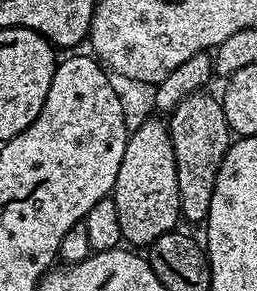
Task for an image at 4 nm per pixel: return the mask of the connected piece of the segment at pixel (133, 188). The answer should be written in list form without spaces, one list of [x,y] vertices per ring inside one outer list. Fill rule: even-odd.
[[[164,120],[145,121],[130,132],[111,196],[115,207],[119,207],[119,231],[130,246],[148,247],[155,239],[159,239],[159,235],[174,232],[178,228],[177,221],[182,220],[179,175],[175,147],[171,143],[169,126]]]

